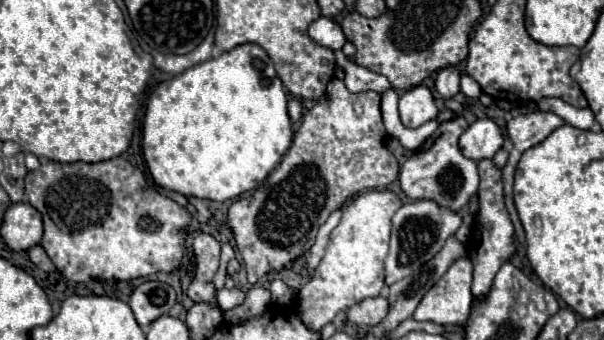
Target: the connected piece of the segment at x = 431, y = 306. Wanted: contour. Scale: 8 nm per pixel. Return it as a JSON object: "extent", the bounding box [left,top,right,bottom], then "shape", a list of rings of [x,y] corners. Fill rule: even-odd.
{"extent":[414,258,472,324],"shape":[[[458,258],[448,272],[426,292],[414,312],[414,320],[428,320],[436,324],[464,324],[472,308],[472,262]]]}

